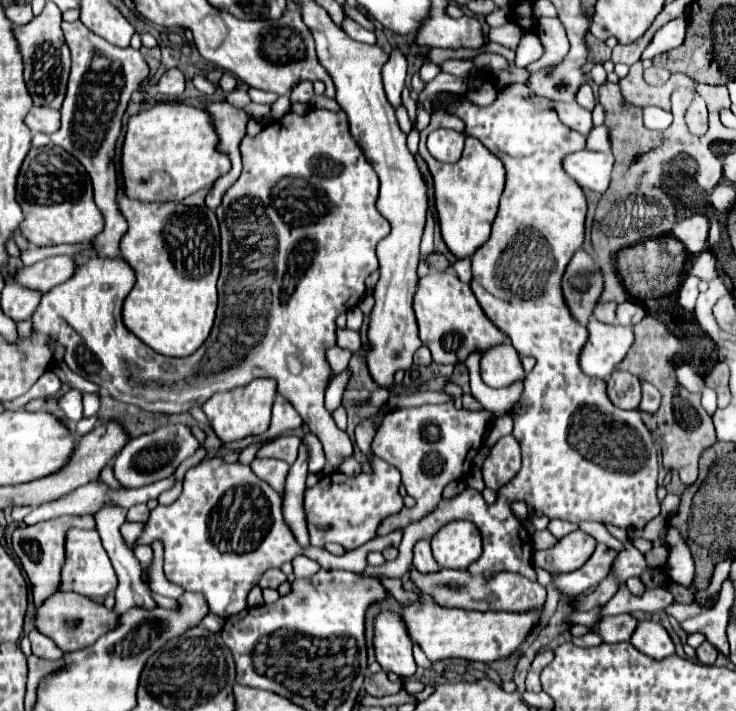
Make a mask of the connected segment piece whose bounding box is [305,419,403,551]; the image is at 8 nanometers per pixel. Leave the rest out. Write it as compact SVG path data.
M367 419L361 425L357 425L357 429L355 429L357 447L367 457L371 457L369 475L359 473L355 477L349 477L349 475L337 471L337 473L329 473L329 475L321 477L315 487L305 491L305 513L307 513L307 527L309 527L313 547L323 547L325 543L333 541L333 543L343 545L345 551L353 551L353 549L365 545L367 541L375 539L381 523L387 517L397 515L403 509L403 499L399 495L401 473L393 465L389 465L383 459L379 459L377 455L373 455L371 441L374 436L373 419Z

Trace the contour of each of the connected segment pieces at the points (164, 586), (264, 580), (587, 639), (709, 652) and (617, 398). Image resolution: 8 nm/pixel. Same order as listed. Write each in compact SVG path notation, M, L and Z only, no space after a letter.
M153 543L153 561L149 565L149 589L157 595L165 595L165 597L173 597L179 599L185 591L183 587L177 587L175 583L171 583L161 569L161 543Z
M269 569L269 571L263 573L263 577L261 577L261 581L259 581L259 587L261 587L261 589L265 589L265 587L277 589L285 579L287 579L287 577L281 573L281 569Z
M587 633L583 637L571 637L571 643L573 645L581 645L581 647L593 647L593 645L601 643L601 637L595 635L595 633Z
M703 641L703 643L697 647L697 659L699 659L699 663L703 663L703 665L713 665L715 659L717 659L717 649L715 649L709 641Z
M613 371L607 381L607 395L621 409L637 409L641 401L639 377L627 371Z

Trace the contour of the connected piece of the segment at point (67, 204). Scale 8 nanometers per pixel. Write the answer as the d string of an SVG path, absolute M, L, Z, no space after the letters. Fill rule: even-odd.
M37 147L27 153L17 177L17 203L25 215L19 231L37 247L85 243L103 229L103 217L93 203L91 179L85 167L59 147Z

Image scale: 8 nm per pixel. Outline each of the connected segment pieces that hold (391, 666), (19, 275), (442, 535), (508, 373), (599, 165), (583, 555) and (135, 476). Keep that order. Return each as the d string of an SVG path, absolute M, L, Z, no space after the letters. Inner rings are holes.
M383 611L375 619L375 657L385 673L395 673L399 679L409 679L415 675L417 665L411 653L411 639L401 627L401 615L393 611Z
M51 257L43 259L31 267L21 267L15 273L15 283L21 287L33 289L33 291L49 291L63 281L67 281L75 273L75 261L73 257Z
M451 521L433 535L431 549L439 567L467 569L481 555L479 529L469 521Z
M499 343L487 349L481 357L481 379L489 387L507 387L525 377L517 351L511 343Z
M575 151L563 157L565 173L575 179L581 187L587 187L597 193L605 193L609 187L613 167L611 153L595 153L595 151Z
M573 531L551 549L535 551L533 563L547 573L571 573L579 569L595 549L595 539L583 531Z
M165 425L159 427L153 433L141 435L133 441L129 441L121 453L117 455L115 461L115 477L121 481L121 485L125 487L143 487L149 483L155 483L159 479L171 477L175 473L175 469L187 459L191 457L195 451L199 449L199 441L191 435L189 427L185 425Z

